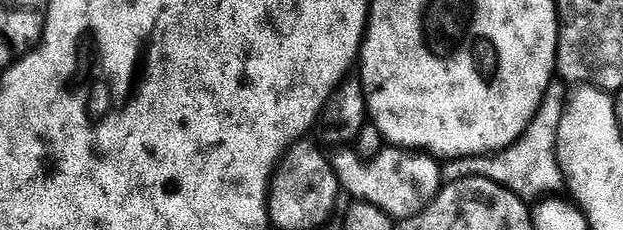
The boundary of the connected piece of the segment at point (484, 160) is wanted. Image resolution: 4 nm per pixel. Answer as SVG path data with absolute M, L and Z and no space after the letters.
M555 81L546 91L546 100L538 110L526 132L510 147L488 155L466 155L463 159L451 159L445 164L444 179L446 183L455 183L468 177L484 177L500 185L513 188L514 183L558 183L563 182L562 163L558 159L558 138L568 104L567 84Z

